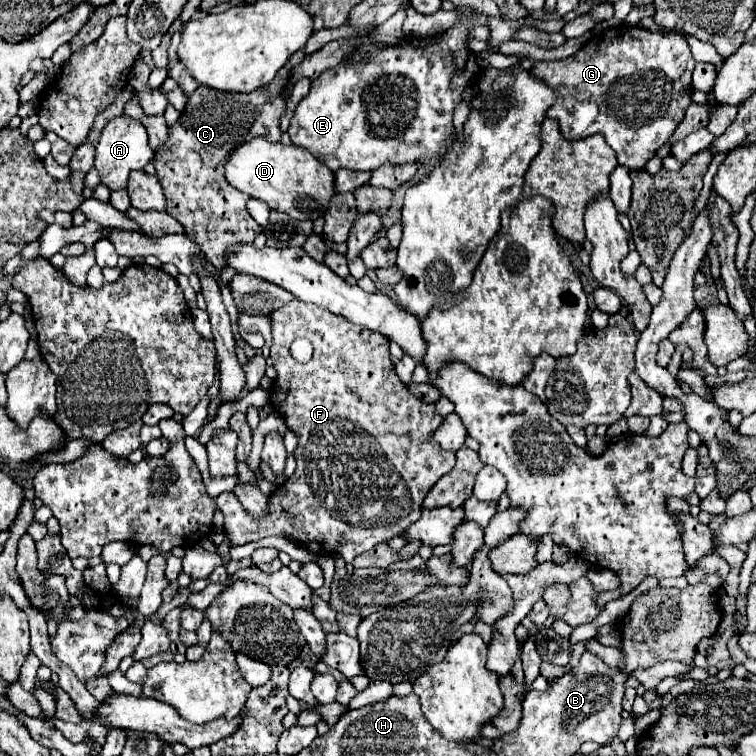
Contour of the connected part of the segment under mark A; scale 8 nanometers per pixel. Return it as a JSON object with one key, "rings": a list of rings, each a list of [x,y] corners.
{"rings":[[[115,117],[111,119],[99,139],[97,153],[95,153],[95,169],[99,171],[99,177],[103,185],[107,185],[111,191],[125,189],[127,177],[133,169],[143,169],[153,159],[153,149],[147,139],[147,131],[141,125],[141,121],[129,119],[129,117]]]}

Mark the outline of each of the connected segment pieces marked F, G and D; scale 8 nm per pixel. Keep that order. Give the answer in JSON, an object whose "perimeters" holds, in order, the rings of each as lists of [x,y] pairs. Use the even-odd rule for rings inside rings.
{"perimeters":[[[[293,301],[293,303],[287,303],[285,307],[277,309],[273,315],[271,315],[271,323],[273,323],[273,345],[271,345],[271,357],[275,359],[275,369],[277,369],[277,379],[275,379],[275,385],[273,385],[273,393],[275,395],[281,395],[281,401],[279,401],[279,413],[283,415],[287,427],[299,437],[299,445],[295,449],[295,461],[297,461],[297,469],[291,477],[287,477],[287,481],[283,485],[279,485],[267,499],[267,513],[263,517],[251,517],[243,505],[239,503],[239,499],[233,495],[233,493],[221,493],[217,497],[217,507],[221,509],[221,513],[225,515],[225,535],[229,539],[229,545],[231,547],[237,547],[237,545],[245,545],[245,543],[253,543],[253,541],[261,541],[265,537],[287,537],[287,539],[293,539],[301,545],[305,545],[311,553],[317,555],[317,545],[319,545],[319,553],[323,555],[343,555],[345,563],[353,563],[353,559],[369,549],[373,549],[377,543],[385,543],[389,539],[393,539],[395,535],[399,535],[401,531],[405,531],[409,525],[413,525],[419,517],[421,517],[421,511],[423,511],[423,499],[427,495],[427,491],[441,479],[441,475],[449,473],[453,467],[455,467],[455,453],[453,451],[447,451],[443,447],[439,447],[437,441],[433,441],[433,433],[439,429],[443,417],[435,411],[435,405],[429,405],[429,403],[423,403],[421,399],[417,399],[413,393],[409,393],[407,385],[397,377],[395,373],[395,365],[391,363],[389,359],[389,339],[385,339],[383,335],[379,333],[373,333],[365,327],[357,327],[353,323],[349,323],[347,319],[341,319],[341,315],[333,315],[329,311],[325,311],[323,307],[319,305],[313,305],[313,303],[303,303],[303,301]],[[297,337],[307,337],[313,347],[315,347],[315,353],[313,353],[313,359],[309,363],[297,363],[291,353],[289,353],[289,347],[291,343],[297,339]]],[[[623,23],[591,37],[575,55],[561,61],[535,63],[531,71],[557,91],[557,103],[547,111],[547,117],[559,123],[565,139],[575,141],[601,133],[613,147],[619,165],[627,169],[643,169],[645,163],[669,141],[675,127],[683,121],[687,107],[691,105],[693,67],[695,59],[683,35],[651,33],[643,27]]],[[[253,139],[241,145],[225,163],[225,177],[239,191],[265,201],[269,209],[301,221],[319,219],[335,195],[335,175],[319,159],[313,159],[313,155],[301,147],[285,147],[281,143],[269,143],[267,139]]]]}

